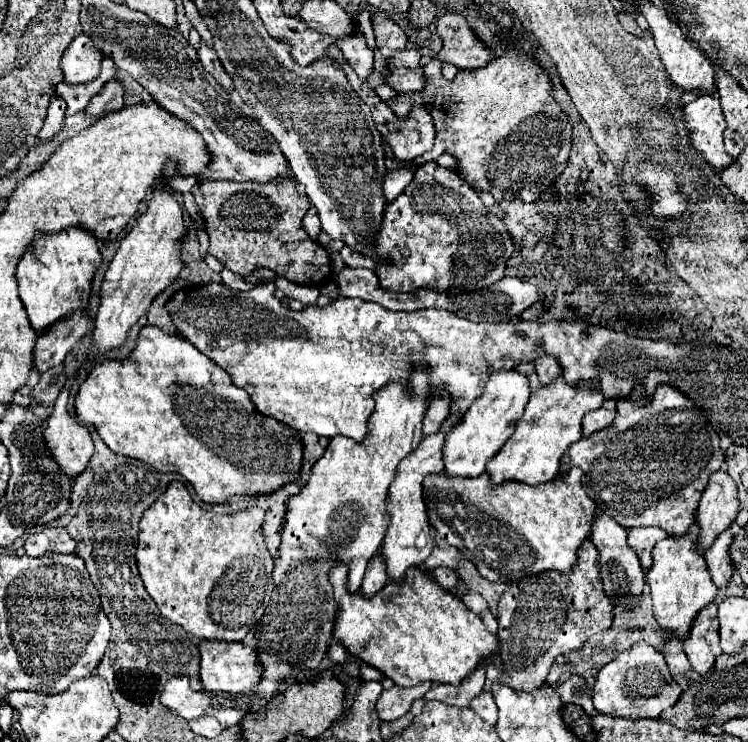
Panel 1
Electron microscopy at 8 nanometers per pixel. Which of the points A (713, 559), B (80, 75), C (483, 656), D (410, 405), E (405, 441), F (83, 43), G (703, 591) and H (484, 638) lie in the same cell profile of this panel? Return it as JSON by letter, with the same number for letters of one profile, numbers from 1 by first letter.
{"A":1,"B":2,"C":3,"D":4,"E":4,"F":2,"G":5,"H":3}

